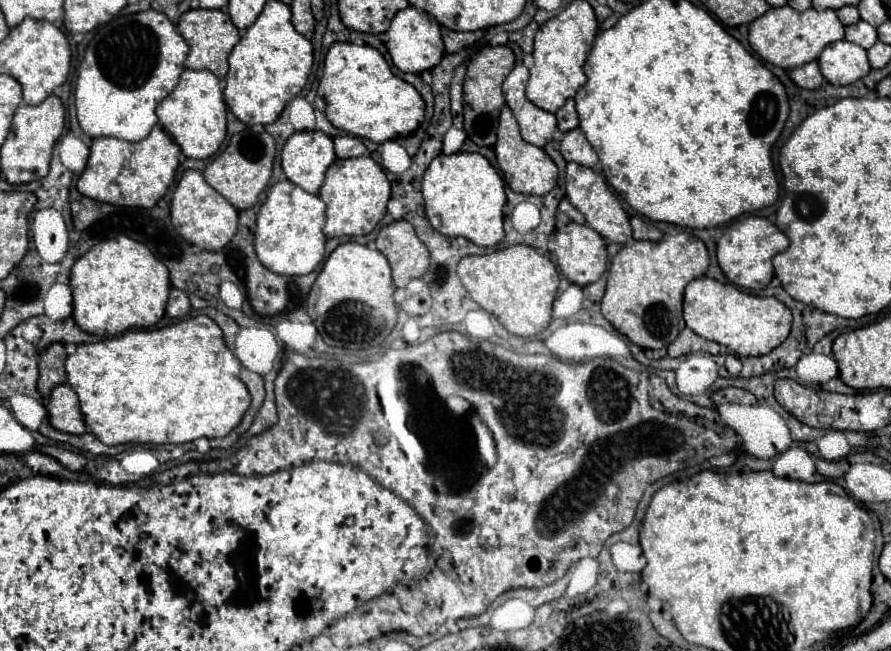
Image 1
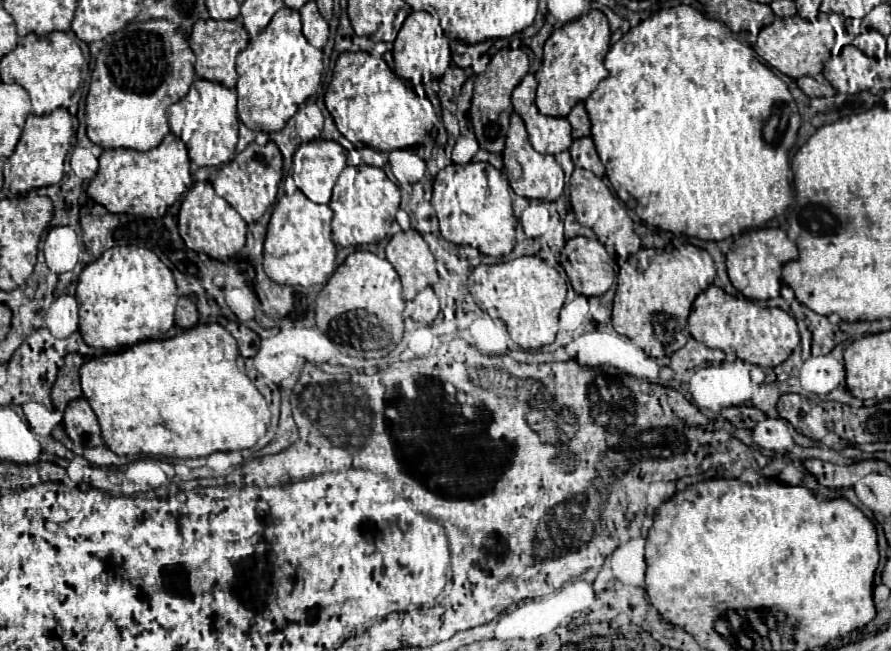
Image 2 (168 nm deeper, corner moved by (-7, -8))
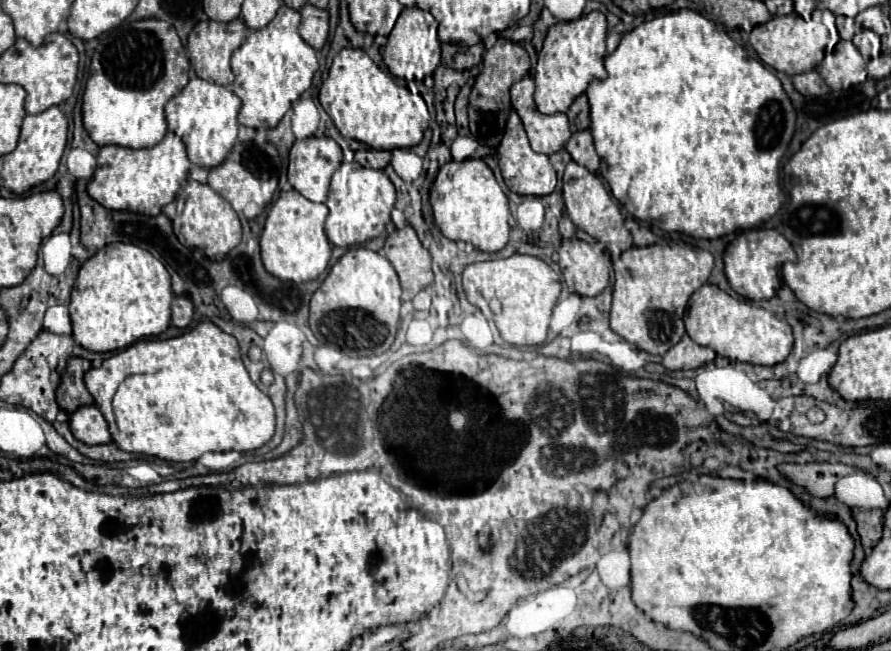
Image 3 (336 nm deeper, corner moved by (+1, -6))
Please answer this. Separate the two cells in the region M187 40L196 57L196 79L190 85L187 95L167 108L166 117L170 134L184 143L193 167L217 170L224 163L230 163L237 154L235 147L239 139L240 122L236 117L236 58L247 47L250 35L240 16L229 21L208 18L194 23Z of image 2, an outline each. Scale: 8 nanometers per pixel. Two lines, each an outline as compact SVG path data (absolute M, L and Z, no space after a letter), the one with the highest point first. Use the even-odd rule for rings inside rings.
M212 18L199 19L194 23L190 36L187 37L189 47L196 57L194 72L196 78L203 78L206 81L221 83L229 89L236 90L238 73L236 70L236 58L239 52L243 51L250 42L250 35L245 29L242 18L229 21L215 20Z
M196 78L190 85L187 95L167 108L170 134L184 143L193 167L217 170L235 158L240 124L236 117L237 102L236 90L229 89L221 83Z

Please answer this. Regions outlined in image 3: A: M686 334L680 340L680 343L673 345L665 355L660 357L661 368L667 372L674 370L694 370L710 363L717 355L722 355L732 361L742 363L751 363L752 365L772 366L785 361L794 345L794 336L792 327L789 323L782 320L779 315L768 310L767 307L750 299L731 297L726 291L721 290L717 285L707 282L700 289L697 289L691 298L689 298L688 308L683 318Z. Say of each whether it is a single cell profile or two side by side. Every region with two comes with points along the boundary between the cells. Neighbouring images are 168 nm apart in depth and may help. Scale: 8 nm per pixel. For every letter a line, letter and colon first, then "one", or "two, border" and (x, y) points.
A: two, border (685, 334), (698, 344), (712, 348), (718, 354)

